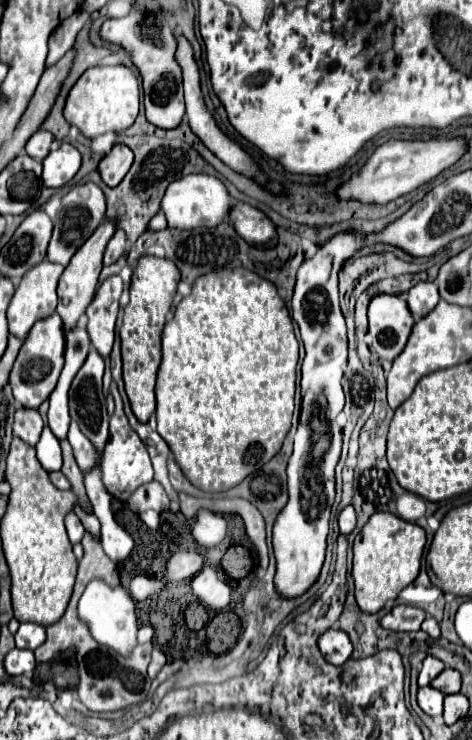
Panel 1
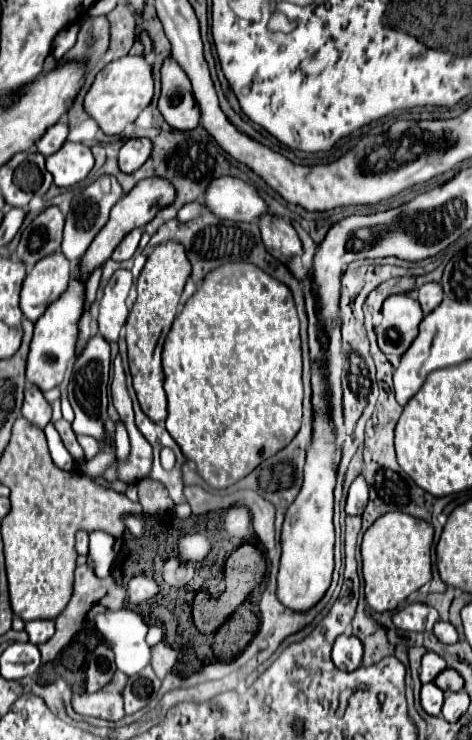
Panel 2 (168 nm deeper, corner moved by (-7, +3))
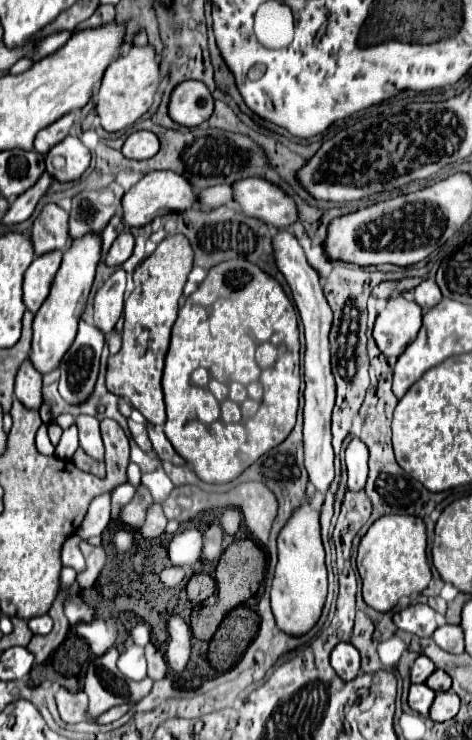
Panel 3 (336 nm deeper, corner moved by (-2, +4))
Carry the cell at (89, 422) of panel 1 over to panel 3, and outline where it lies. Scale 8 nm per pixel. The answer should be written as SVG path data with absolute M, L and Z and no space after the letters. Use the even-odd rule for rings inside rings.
M81 320L77 338L59 364L61 368L59 394L69 404L79 404L87 400L89 394L93 392L103 346L105 346L103 332L93 324Z

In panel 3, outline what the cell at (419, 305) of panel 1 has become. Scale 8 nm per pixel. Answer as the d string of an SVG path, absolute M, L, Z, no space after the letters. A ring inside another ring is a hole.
M423 280L417 288L415 288L415 302L423 308L423 312L427 312L429 308L433 308L439 300L441 300L441 290L435 284L435 280Z

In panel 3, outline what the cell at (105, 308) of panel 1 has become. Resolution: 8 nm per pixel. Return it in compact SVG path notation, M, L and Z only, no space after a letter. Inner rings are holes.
M117 268L95 294L95 326L103 334L109 334L115 328L123 312L123 294L125 294L125 270Z

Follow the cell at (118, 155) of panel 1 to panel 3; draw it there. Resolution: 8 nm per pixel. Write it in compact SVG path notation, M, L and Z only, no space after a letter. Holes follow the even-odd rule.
M139 130L125 140L121 152L131 160L147 160L155 156L157 150L159 150L159 138L149 130Z

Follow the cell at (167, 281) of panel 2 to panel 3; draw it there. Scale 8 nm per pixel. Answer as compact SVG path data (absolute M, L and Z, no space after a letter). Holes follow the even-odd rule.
M183 234L167 236L159 242L157 250L147 256L133 272L135 290L125 302L125 326L123 326L123 348L119 354L109 356L105 386L119 398L127 398L149 424L165 424L165 404L161 392L161 372L165 354L169 348L171 326L177 320L179 298L187 282L187 274L193 266L191 244Z

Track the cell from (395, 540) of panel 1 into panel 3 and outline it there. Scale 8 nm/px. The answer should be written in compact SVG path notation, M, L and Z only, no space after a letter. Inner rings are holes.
M407 514L383 516L373 522L367 534L361 538L357 570L363 582L363 600L377 612L389 612L399 602L399 598L423 592L431 582L425 522Z

